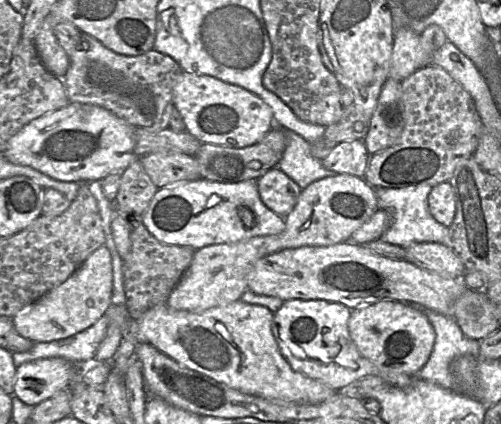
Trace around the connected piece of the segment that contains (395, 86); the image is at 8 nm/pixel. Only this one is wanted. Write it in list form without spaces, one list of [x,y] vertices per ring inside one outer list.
[[[388,78],[383,84],[363,143],[370,155],[392,146],[404,128],[401,82]]]

